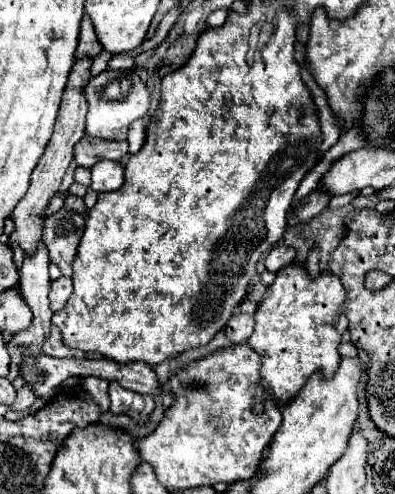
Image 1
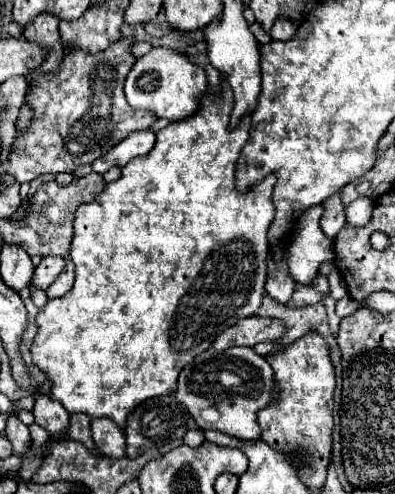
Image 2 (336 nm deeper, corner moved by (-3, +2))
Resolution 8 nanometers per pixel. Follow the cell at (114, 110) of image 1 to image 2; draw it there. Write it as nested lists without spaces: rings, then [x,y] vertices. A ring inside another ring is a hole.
[[[155,47],[147,55],[139,57],[125,81],[125,95],[133,109],[155,111],[157,117],[163,117],[167,121],[183,121],[189,115],[197,113],[201,97],[207,95],[207,91],[209,87],[205,69],[191,63],[187,55],[167,47]]]

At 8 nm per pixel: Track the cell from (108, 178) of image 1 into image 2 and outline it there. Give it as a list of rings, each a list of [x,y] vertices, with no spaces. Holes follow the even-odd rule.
[[[151,129],[139,131],[139,133],[131,133],[131,137],[125,137],[119,145],[115,145],[115,149],[109,149],[103,157],[99,157],[99,161],[95,161],[91,165],[91,169],[95,173],[103,175],[113,165],[125,167],[131,159],[147,155],[153,149],[153,145],[155,145],[155,133]]]

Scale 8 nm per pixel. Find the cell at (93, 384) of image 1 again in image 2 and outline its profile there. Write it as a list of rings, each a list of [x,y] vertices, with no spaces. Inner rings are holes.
[[[95,419],[91,421],[91,431],[93,431],[93,441],[95,445],[113,459],[125,457],[125,437],[123,431],[111,421],[111,419]]]

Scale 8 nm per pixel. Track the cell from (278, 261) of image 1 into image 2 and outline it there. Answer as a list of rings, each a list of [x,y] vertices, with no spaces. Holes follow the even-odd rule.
[[[341,191],[333,193],[325,203],[323,203],[325,211],[321,217],[321,229],[325,235],[329,235],[331,239],[339,233],[339,229],[343,229],[345,221],[345,205],[341,201]]]

